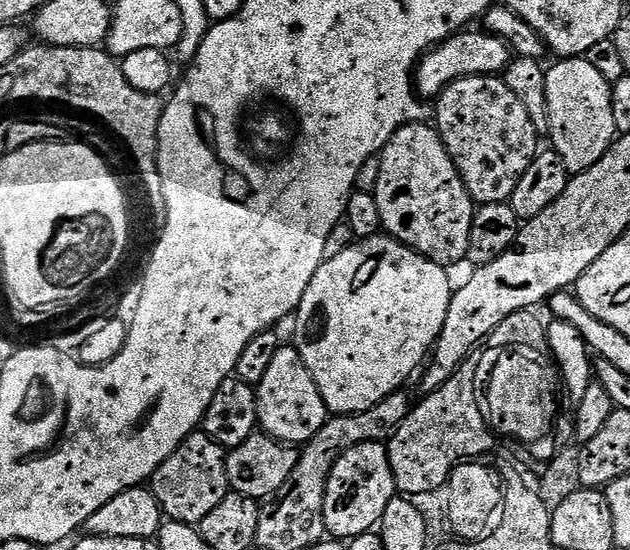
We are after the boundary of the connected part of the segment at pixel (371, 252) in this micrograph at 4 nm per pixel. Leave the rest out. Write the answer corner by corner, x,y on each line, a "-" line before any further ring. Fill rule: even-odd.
377,234
366,239
359,239
344,254
336,254
336,258
323,260
322,265
316,270
312,282
308,282
308,290
304,290
304,298
300,302
293,321
294,332
298,335
296,347
300,358
304,358
304,366
308,366
308,374
316,382
320,390
320,398
324,398
327,409
331,413
347,416
353,412
363,412
372,406
376,406
384,398
388,398
393,392
399,391
403,387
402,383
417,370
423,367
422,359
431,355
432,349
438,343
438,335
444,326
444,318
448,318
448,306
452,295
452,284
450,288
450,276
443,265
432,262
426,256
414,252
406,244
400,243
394,237
385,234

